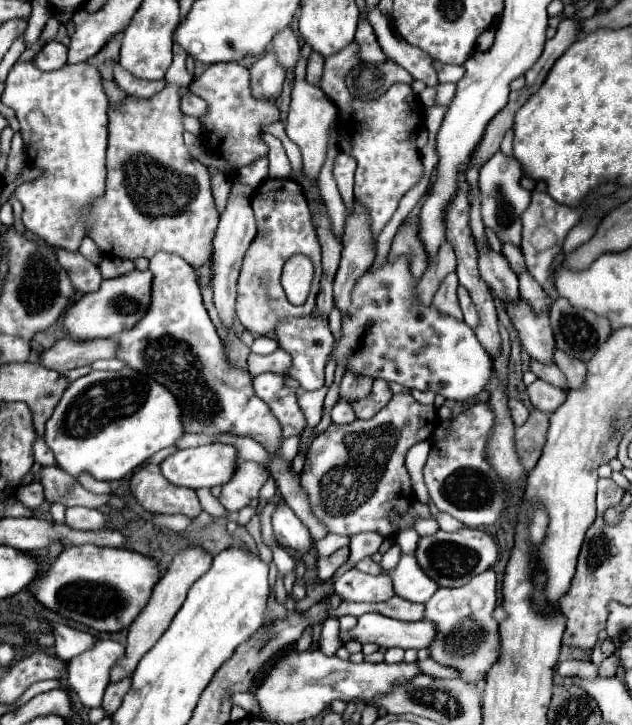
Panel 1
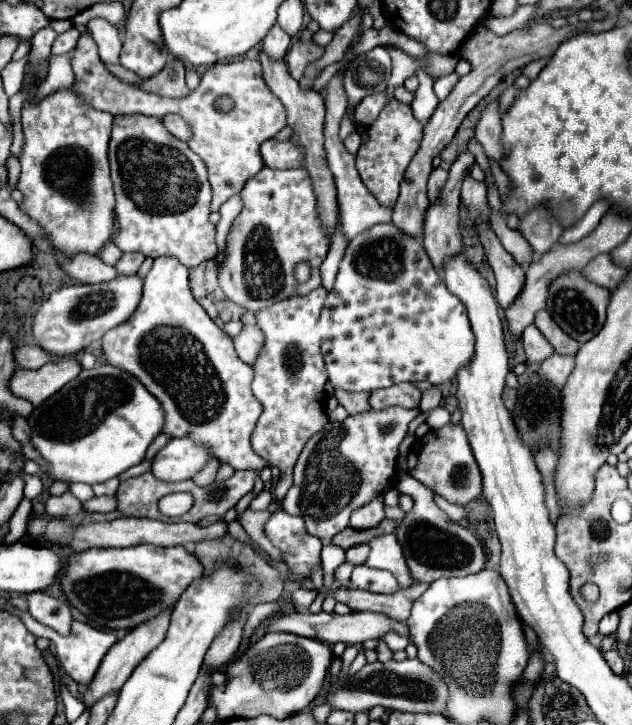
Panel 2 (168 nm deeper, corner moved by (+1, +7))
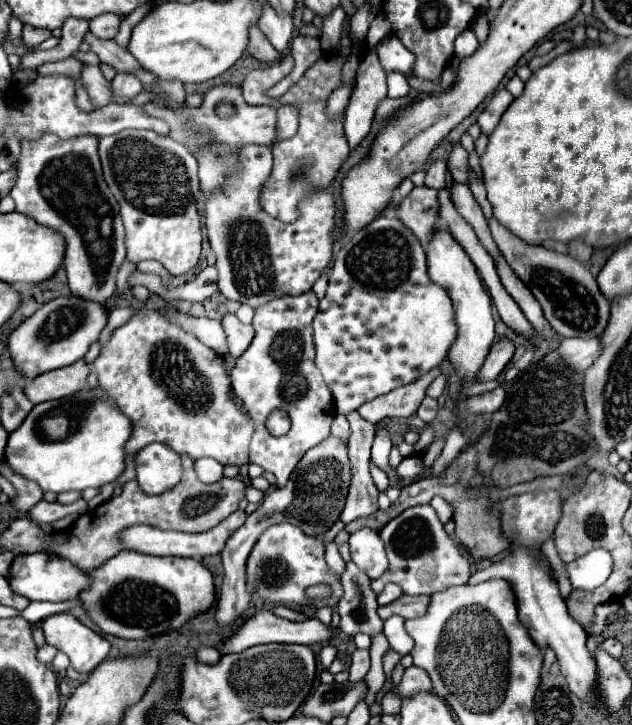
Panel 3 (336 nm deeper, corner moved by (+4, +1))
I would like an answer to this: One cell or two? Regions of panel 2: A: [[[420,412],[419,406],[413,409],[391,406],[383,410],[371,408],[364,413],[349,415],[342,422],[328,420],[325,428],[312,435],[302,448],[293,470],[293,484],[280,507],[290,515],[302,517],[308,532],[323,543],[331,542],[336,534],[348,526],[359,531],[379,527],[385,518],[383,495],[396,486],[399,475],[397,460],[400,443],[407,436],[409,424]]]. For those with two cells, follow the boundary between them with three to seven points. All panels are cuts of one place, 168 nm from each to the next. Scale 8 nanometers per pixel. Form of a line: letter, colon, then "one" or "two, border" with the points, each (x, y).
A: two, border (382, 497), (377, 496), (366, 504), (361, 505), (349, 517), (349, 525)

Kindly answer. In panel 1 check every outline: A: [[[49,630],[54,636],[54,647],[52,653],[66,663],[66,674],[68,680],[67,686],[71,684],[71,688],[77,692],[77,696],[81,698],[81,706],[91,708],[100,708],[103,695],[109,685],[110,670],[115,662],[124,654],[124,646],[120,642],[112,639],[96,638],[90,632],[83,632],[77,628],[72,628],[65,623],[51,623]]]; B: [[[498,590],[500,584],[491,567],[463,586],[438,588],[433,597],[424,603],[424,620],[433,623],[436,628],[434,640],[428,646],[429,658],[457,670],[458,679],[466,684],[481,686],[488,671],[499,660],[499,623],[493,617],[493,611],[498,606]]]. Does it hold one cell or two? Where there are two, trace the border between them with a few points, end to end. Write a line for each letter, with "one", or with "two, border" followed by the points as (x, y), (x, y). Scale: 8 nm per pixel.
A: two, border (97, 638), (90, 647), (73, 656), (66, 663)
B: one

